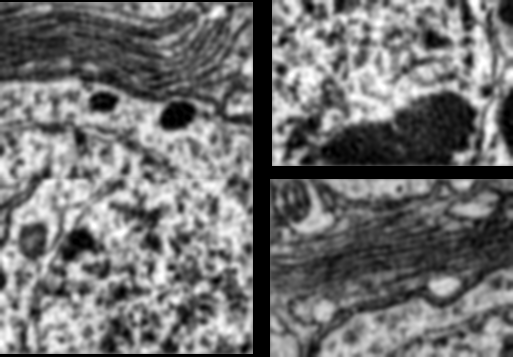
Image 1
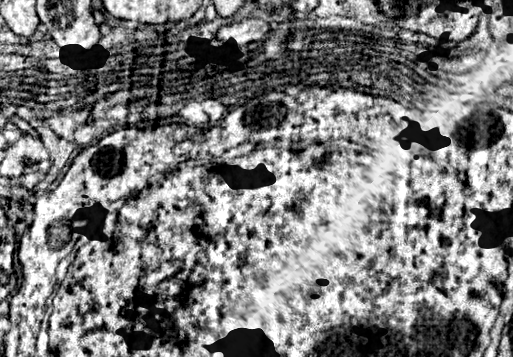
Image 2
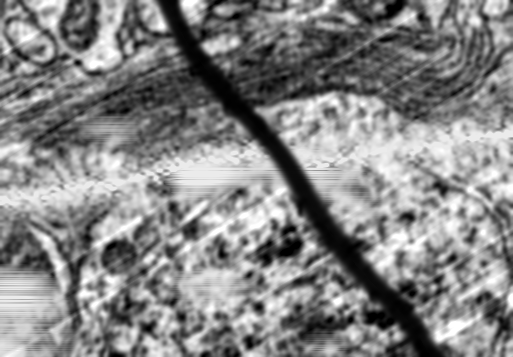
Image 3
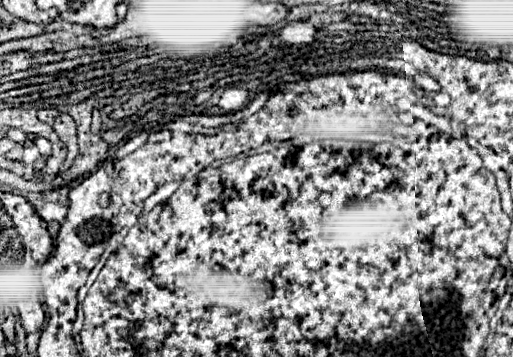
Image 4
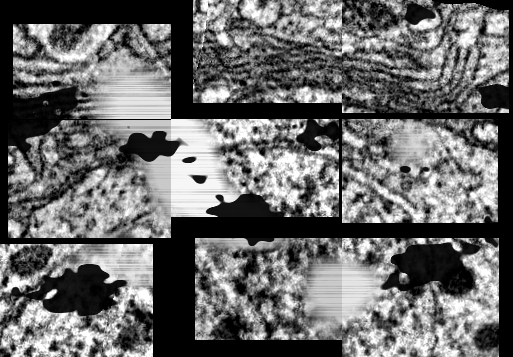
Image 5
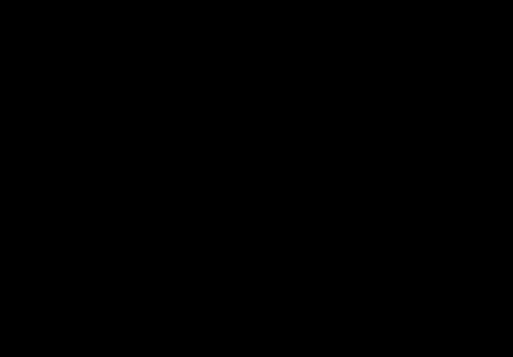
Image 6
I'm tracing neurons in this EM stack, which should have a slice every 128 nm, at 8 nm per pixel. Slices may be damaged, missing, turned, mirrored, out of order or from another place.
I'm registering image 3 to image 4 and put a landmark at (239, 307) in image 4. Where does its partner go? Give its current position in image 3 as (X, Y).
(272, 324)

